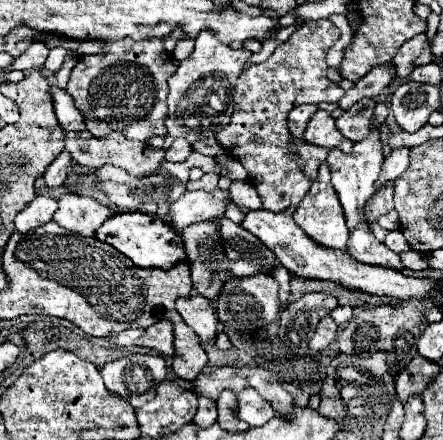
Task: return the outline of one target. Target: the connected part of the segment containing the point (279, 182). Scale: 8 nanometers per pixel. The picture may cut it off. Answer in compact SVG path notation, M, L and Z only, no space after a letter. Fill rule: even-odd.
M307 20L305 26L297 28L295 34L277 46L277 50L261 64L253 64L247 72L242 72L236 81L233 90L234 112L231 116L231 124L225 126L221 132L215 134L217 142L225 148L225 152L239 160L251 174L249 182L257 188L263 208L271 212L283 212L287 206L297 206L303 196L307 194L307 188L311 188L311 180L305 176L303 166L297 164L295 154L289 150L291 132L287 128L287 112L295 108L297 104L319 104L319 102L337 102L345 92L337 84L333 84L327 78L327 50L339 40L341 32L331 20Z

